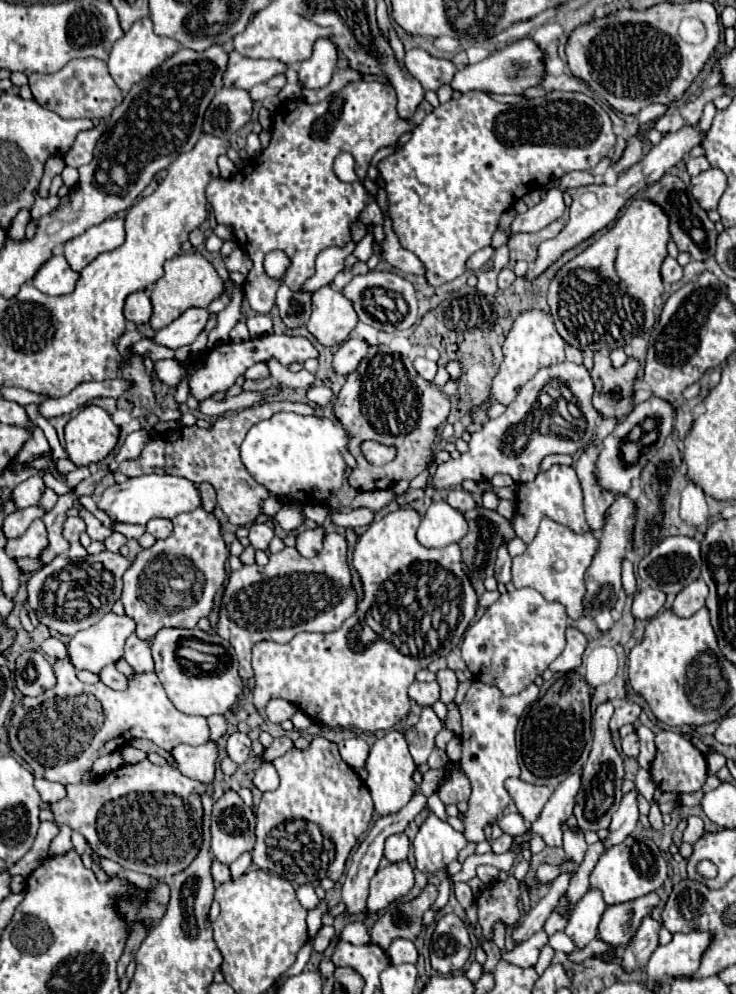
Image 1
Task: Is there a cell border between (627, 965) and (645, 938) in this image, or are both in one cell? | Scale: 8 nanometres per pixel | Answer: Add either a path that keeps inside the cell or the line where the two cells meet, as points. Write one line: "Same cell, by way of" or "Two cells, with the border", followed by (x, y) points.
Same cell, by way of (628, 956)

